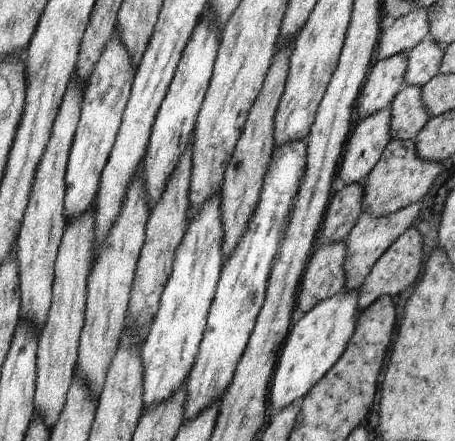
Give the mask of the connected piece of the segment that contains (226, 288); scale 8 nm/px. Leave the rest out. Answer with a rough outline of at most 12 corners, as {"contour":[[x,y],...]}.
{"contour":[[272,152],[221,269],[182,423],[222,397],[264,303],[306,166]]}

